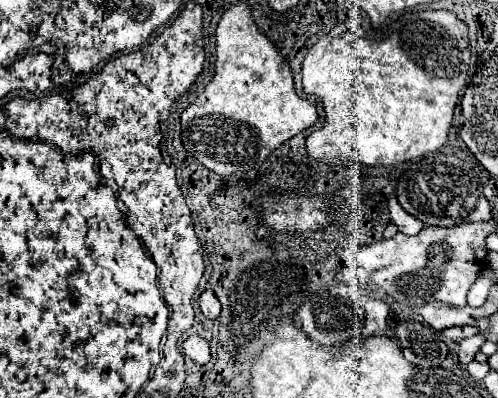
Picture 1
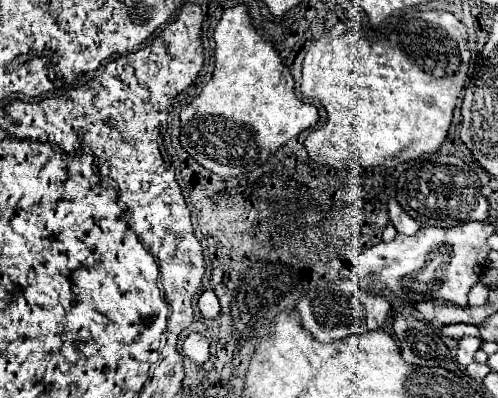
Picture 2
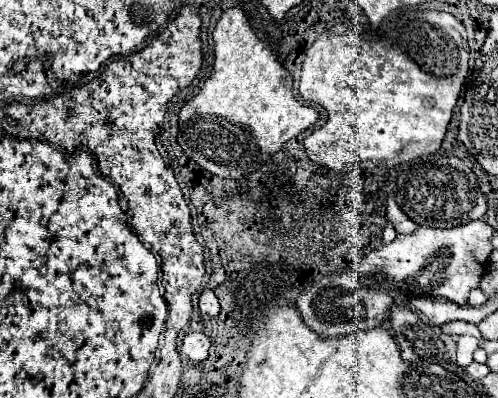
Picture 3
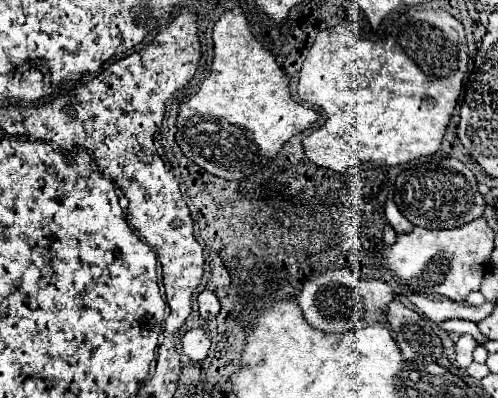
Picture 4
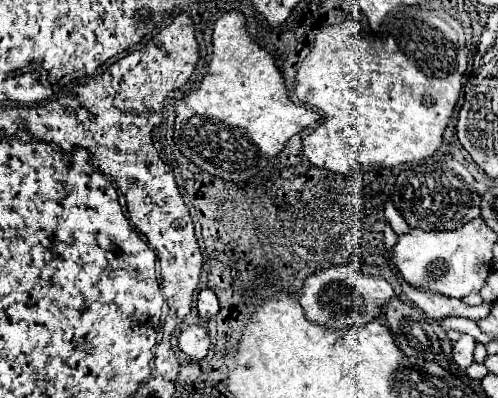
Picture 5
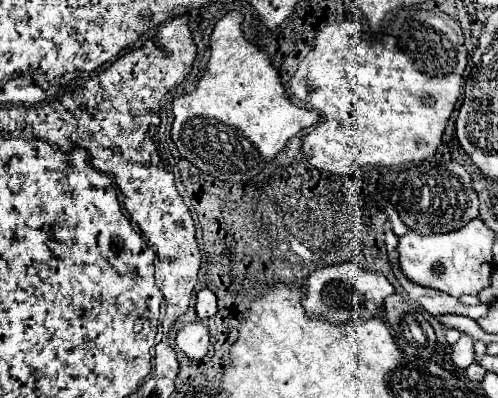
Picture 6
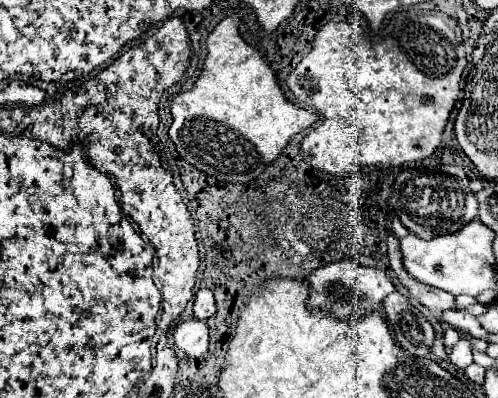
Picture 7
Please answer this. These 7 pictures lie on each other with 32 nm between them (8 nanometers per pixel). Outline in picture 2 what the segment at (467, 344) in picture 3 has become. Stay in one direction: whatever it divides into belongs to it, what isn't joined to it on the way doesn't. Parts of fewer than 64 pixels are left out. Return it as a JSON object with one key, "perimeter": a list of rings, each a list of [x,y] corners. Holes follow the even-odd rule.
{"perimeter":[[[466,336],[462,340],[458,340],[457,361],[462,366],[468,366],[474,362],[474,352],[482,346],[482,338],[472,338]]]}

